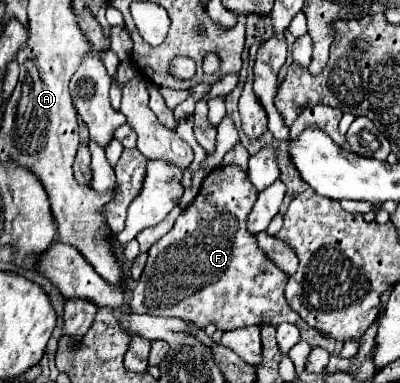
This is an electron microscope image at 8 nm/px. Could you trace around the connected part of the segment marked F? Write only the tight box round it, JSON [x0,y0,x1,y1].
[129,165,309,331]

